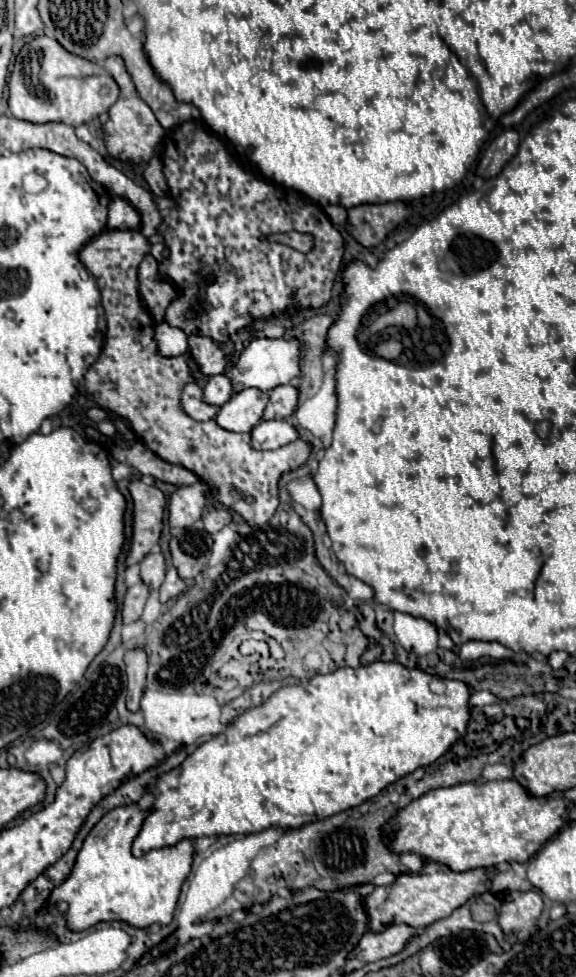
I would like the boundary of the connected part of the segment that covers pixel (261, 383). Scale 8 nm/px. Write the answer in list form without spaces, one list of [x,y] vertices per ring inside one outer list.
[[[256,338],[250,342],[238,362],[224,372],[224,376],[232,382],[232,396],[246,388],[258,390],[272,390],[280,384],[288,384],[300,374],[300,342],[298,340],[284,340],[284,338]]]

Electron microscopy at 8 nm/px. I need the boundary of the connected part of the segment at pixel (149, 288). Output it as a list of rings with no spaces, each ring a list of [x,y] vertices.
[[[148,253],[138,268],[138,284],[140,284],[140,298],[150,316],[156,324],[162,322],[166,306],[177,296],[177,290],[169,282],[158,280],[158,263]]]

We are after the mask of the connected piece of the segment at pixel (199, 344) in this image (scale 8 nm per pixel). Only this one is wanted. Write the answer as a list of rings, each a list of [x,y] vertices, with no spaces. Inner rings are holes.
[[[188,336],[188,346],[190,346],[190,356],[198,364],[200,372],[206,376],[222,374],[226,370],[226,358],[210,338],[204,336]]]

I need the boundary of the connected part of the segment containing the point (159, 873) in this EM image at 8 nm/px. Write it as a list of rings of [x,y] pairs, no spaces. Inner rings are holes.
[[[136,804],[114,808],[84,840],[72,874],[62,886],[54,888],[50,896],[50,902],[70,904],[70,930],[88,930],[104,920],[126,920],[136,928],[148,928],[152,924],[166,926],[172,922],[182,882],[188,878],[196,854],[194,840],[184,838],[174,846],[150,850],[148,854],[136,858],[132,854],[132,842],[136,840],[144,818],[148,818],[148,808],[140,808]]]

